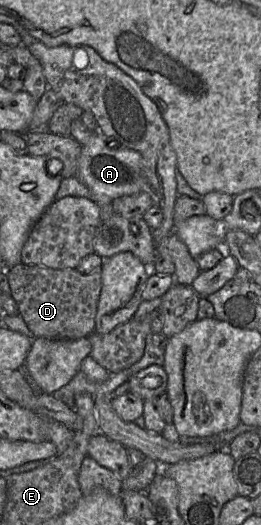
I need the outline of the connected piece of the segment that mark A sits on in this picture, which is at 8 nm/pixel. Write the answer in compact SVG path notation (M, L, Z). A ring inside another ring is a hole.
M99 130L93 132L89 141L81 147L76 177L89 188L91 199L100 207L112 204L113 200L122 196L139 192L152 194L142 167L141 154L120 145L110 146L108 139Z

